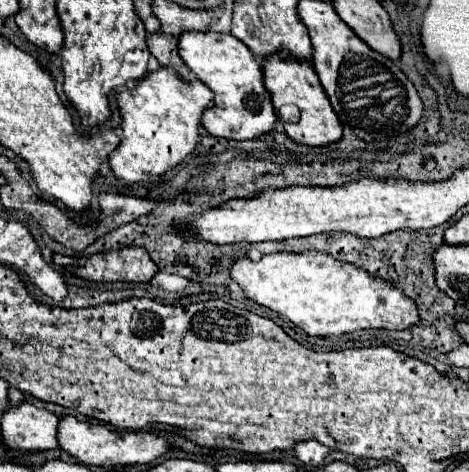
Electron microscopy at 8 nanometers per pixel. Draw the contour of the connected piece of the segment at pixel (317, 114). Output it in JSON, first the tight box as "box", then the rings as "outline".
{"box":[264,55,342,147],"outline":[[[278,55],[266,59],[264,65],[264,83],[266,89],[272,95],[272,103],[276,113],[282,105],[296,105],[300,109],[300,121],[298,123],[284,123],[284,129],[288,137],[296,143],[310,145],[310,147],[324,147],[330,143],[336,143],[342,139],[342,125],[338,117],[334,115],[330,101],[326,99],[326,93],[322,91],[322,85],[318,81],[316,71],[310,67],[310,63],[298,63],[294,59],[282,59]]]}

